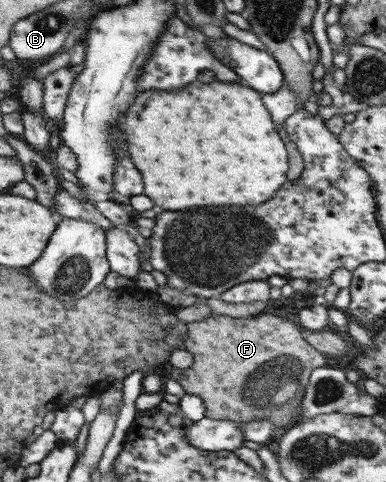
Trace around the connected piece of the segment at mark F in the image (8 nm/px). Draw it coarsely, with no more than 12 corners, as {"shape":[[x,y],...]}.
{"shape":[[273,314],[189,323],[206,418],[299,419],[326,356]]}

